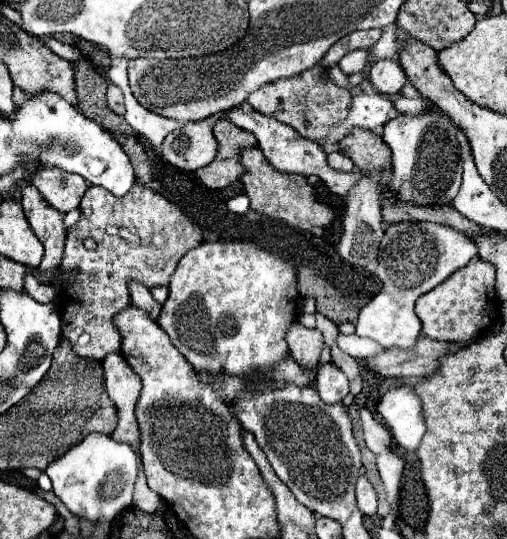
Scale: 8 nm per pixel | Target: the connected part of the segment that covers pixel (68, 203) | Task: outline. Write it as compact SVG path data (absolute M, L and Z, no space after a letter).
M43 168L29 182L27 180L19 182L17 190L21 190L23 184L37 186L43 198L63 214L77 208L83 194L89 188L89 184L79 174L69 174L59 168Z

